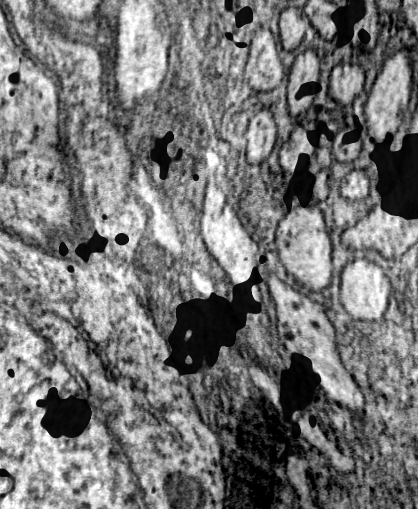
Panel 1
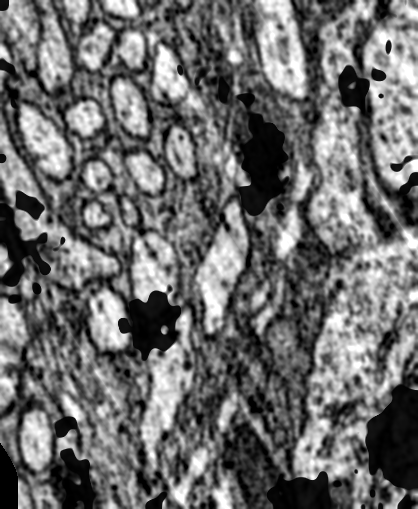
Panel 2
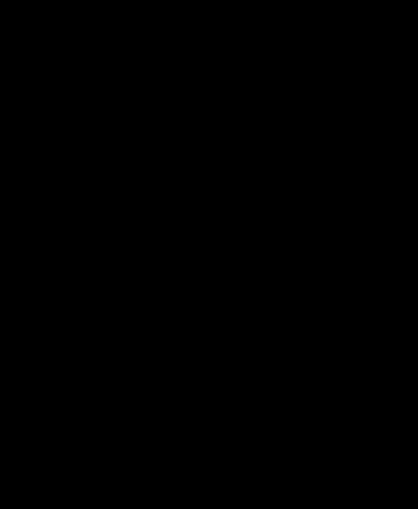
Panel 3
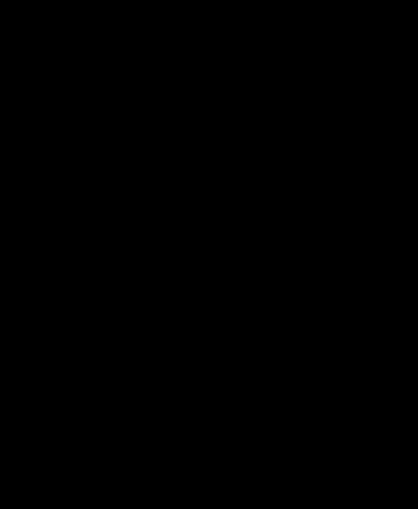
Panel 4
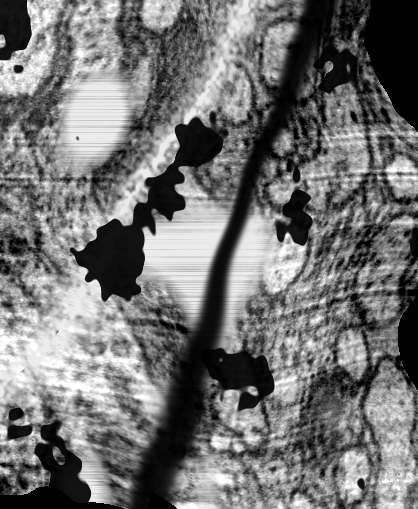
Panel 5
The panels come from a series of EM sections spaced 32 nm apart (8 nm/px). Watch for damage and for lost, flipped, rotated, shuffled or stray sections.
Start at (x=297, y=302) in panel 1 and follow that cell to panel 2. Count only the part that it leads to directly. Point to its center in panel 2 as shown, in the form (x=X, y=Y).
(x=172, y=364)

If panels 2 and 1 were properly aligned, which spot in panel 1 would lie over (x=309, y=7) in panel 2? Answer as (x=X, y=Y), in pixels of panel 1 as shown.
(x=101, y=26)

